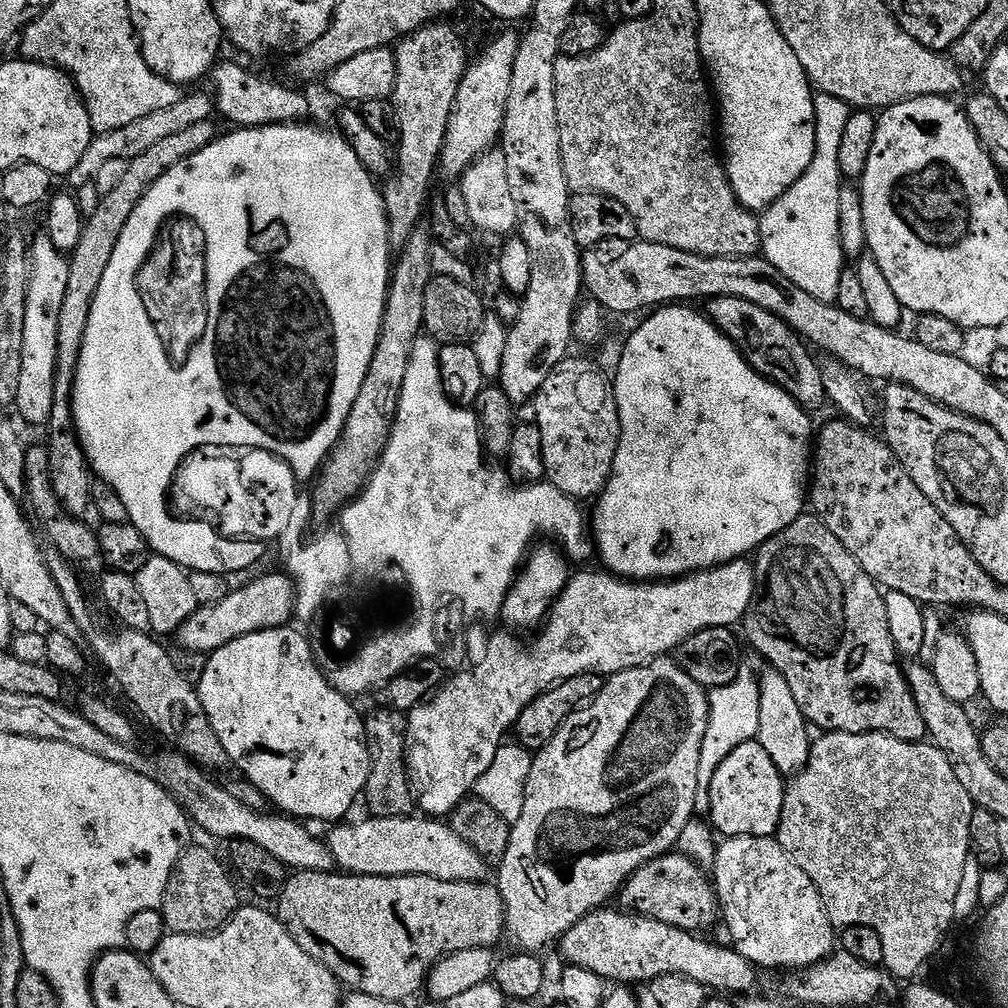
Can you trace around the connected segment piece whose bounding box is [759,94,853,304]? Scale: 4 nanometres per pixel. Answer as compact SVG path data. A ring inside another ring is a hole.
M820 94L815 97L815 101L816 149L814 158L806 174L802 174L802 178L798 178L798 182L794 182L794 186L790 186L790 190L786 190L786 194L778 198L778 202L764 209L759 217L760 236L764 259L778 266L778 270L782 270L782 274L786 274L790 282L802 286L806 294L814 294L814 298L822 302L835 304L838 298L838 278L842 278L846 267L846 257L840 245L840 227L838 226L838 198L842 187L838 158L842 154L842 134L846 130L846 122L850 122L853 109L846 102L833 96Z

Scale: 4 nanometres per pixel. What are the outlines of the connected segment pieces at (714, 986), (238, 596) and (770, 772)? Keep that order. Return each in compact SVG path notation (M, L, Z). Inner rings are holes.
M605 906L579 920L558 941L558 949L565 956L565 961L569 965L590 969L605 982L613 980L611 983L616 986L647 985L659 976L678 974L716 994L755 993L752 991L756 988L758 969L742 958L735 947L723 948L720 944L711 944L704 940L708 938L695 932L687 932L678 926L666 926L666 922L658 922L654 918L619 911Z
M280 572L260 576L250 581L245 588L233 587L228 596L222 598L222 602L209 608L197 608L179 630L181 646L188 652L211 654L246 634L285 627L291 621L288 619L293 619L296 610L296 585L291 576Z
M756 740L746 742L718 766L714 774L714 782L710 782L710 824L721 837L729 836L771 836L775 837L780 830L780 819L782 818L782 806L784 805L784 794L786 791L786 780L781 775L778 766L766 750Z

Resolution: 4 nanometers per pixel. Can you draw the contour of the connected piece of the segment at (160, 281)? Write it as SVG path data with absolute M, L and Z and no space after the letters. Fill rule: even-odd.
M192 216L188 220L168 220L132 284L136 284L136 296L148 312L148 320L152 320L152 324L144 324L144 332L156 328L160 344L164 344L164 360L172 368L188 368L192 352L208 336L208 316L212 316L212 308L208 308L208 243L202 225Z

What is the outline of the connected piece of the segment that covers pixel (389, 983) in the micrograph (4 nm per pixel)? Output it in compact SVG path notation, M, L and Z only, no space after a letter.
M297 871L284 885L278 897L278 915L284 923L284 927L322 966L326 966L335 974L337 980L345 989L370 994L374 998L386 998L387 1000L398 1000L407 1002L416 991L425 987L428 975L432 973L432 967L445 956L452 956L462 950L474 950L475 948L492 948L499 942L500 936L505 935L506 925L504 923L504 900L500 896L499 887L495 883L481 882L479 884L467 884L466 882L442 882L438 878L429 876L360 876L351 874L341 874L339 871L331 872L302 872Z

